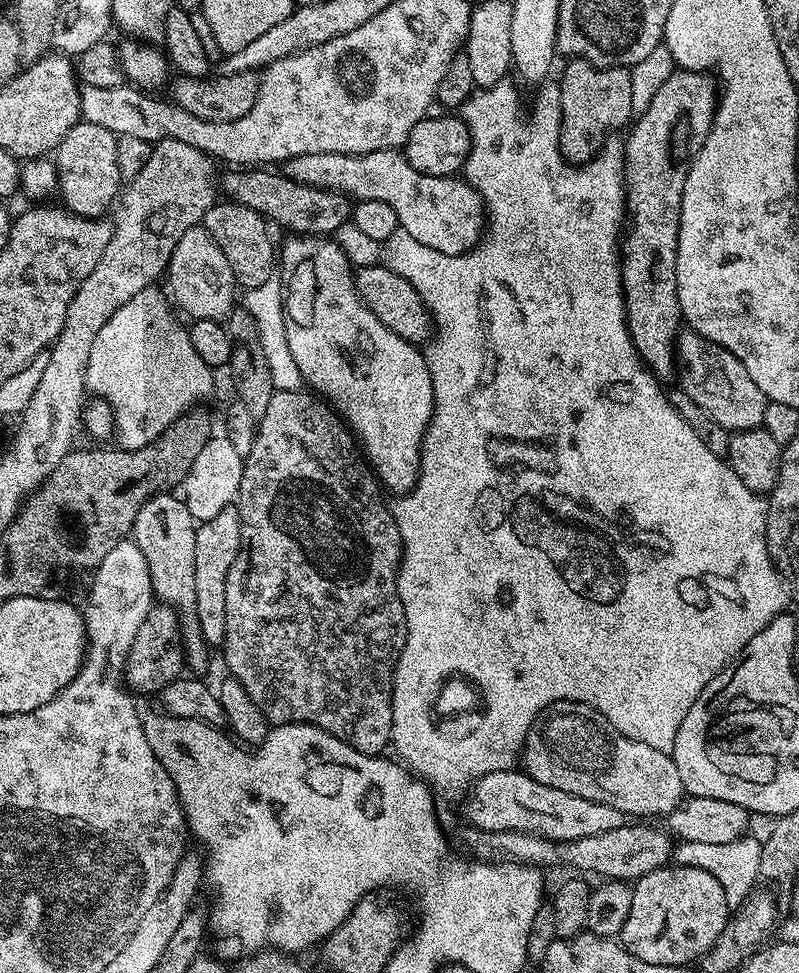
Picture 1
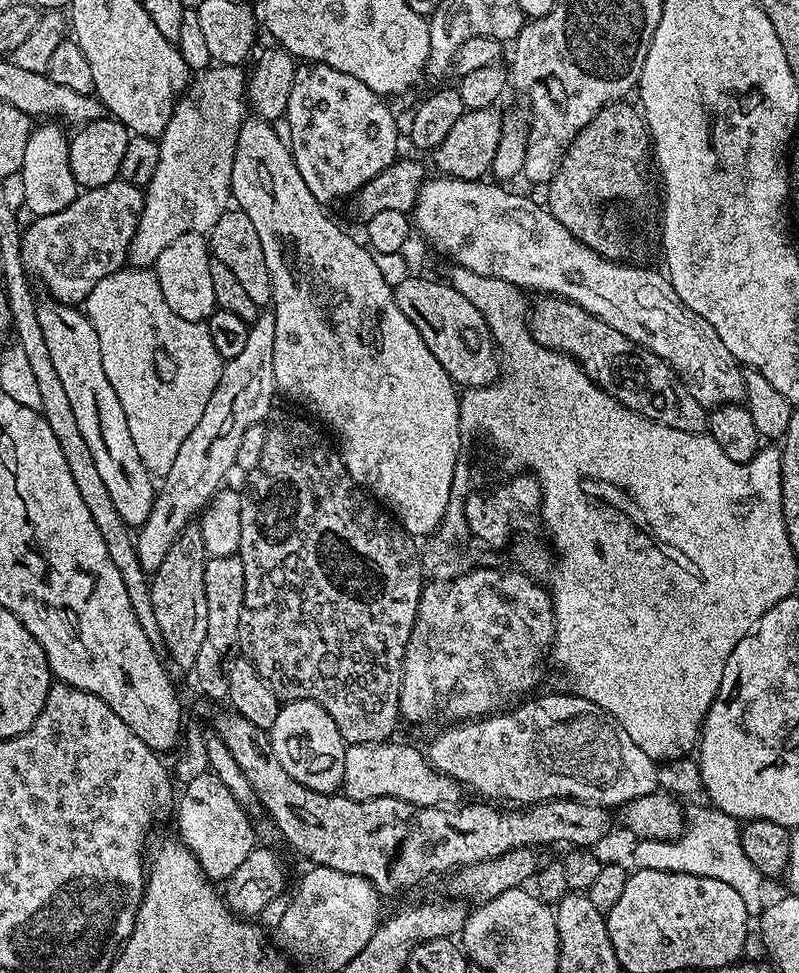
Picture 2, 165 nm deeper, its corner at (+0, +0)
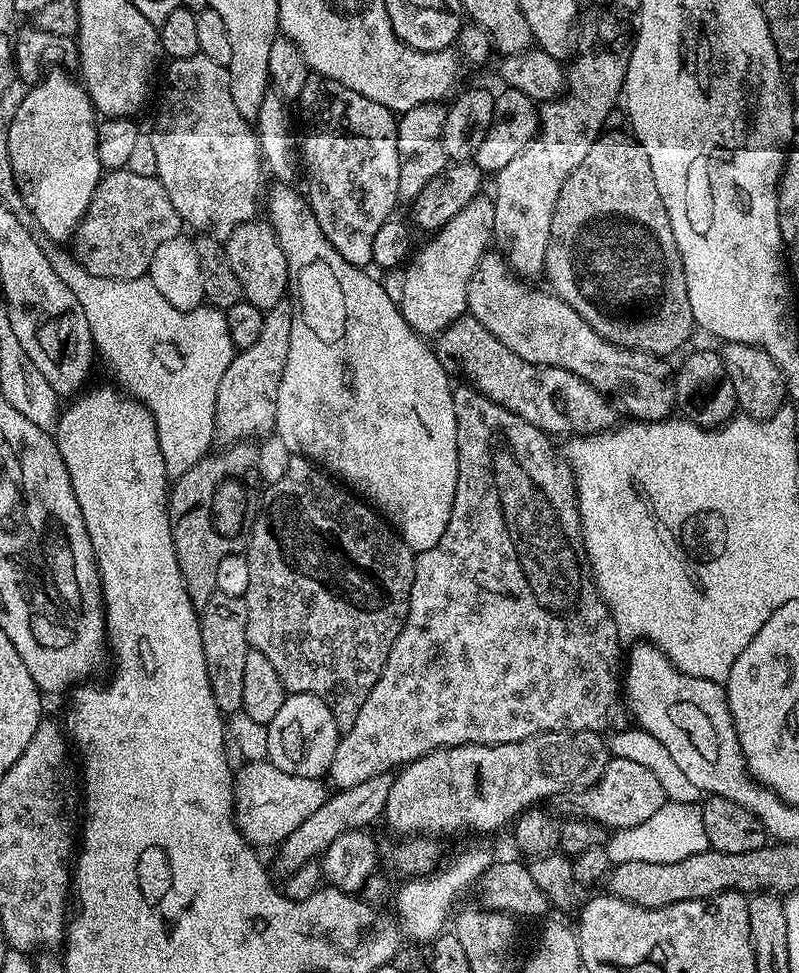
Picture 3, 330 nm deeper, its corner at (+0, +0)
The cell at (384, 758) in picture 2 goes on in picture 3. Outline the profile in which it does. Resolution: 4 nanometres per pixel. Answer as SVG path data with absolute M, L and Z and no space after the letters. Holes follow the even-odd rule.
M267 759L248 762L243 766L245 768L241 772L239 769L234 776L236 825L240 833L248 839L249 844L257 849L265 850L264 848L271 849L273 846L279 846L329 798L330 788L323 779L286 774Z

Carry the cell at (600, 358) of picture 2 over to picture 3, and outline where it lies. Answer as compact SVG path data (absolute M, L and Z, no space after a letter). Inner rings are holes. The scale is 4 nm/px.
M495 250L485 252L478 262L474 274L470 278L470 286L466 290L466 302L468 303L467 315L474 317L498 342L502 342L518 358L522 358L531 364L550 366L551 368L565 368L570 374L578 374L590 386L594 386L596 392L608 397L613 405L621 413L629 412L629 417L640 422L663 422L673 415L676 403L676 385L674 372L667 359L651 356L648 352L639 352L633 348L623 348L606 338L602 338L588 323L561 297L551 291L538 292L524 284L525 281L517 276L508 267L505 257L500 256Z

